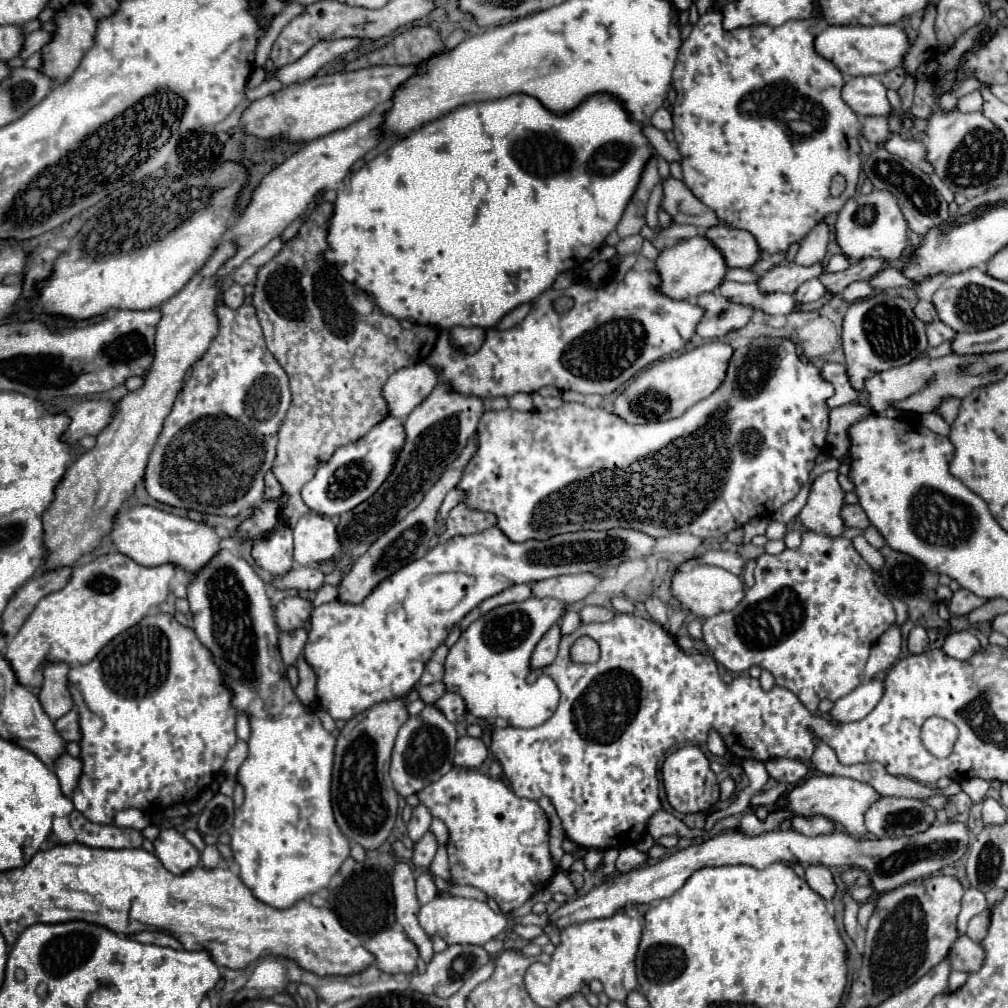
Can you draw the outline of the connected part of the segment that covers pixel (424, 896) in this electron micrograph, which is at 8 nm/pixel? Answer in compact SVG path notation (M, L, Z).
M427 871L417 877L417 897L421 903L429 903L431 899L437 897L437 887L433 883L433 875Z

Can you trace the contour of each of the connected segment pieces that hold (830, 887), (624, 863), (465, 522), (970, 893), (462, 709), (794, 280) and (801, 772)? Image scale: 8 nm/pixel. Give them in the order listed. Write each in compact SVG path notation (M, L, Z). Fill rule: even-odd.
M809 865L805 869L805 879L809 883L809 887L813 891L817 891L823 899L831 901L835 891L837 891L837 883L835 883L835 875L829 867L825 865Z
M625 847L619 851L619 859L615 863L617 871L627 873L649 861L649 855L645 851L639 851L637 847Z
M459 503L457 507L453 507L449 511L447 517L447 529L443 535L439 535L439 543L455 537L455 535L471 535L471 533L479 533L483 529L489 529L497 523L497 517L493 513L487 511L479 511L479 509L471 509L465 503Z
M969 887L965 889L965 895L963 895L963 901L961 901L961 913L957 917L957 931L963 935L965 929L967 929L967 923L973 915L981 913L983 909L987 907L985 903L985 895L981 891L977 891L975 887Z
M445 693L435 705L445 713L445 717L451 723L459 723L465 719L467 707L465 707L465 699L459 693Z
M783 263L783 265L773 267L767 275L759 279L759 289L763 293L775 293L775 291L795 293L803 281L815 279L821 273L823 273L823 263L815 263L809 267L795 265L795 263Z
M771 759L765 763L771 779L787 783L787 785L797 785L809 775L809 767L803 761L797 759Z

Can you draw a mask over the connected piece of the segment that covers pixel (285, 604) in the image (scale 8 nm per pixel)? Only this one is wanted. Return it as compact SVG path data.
M287 597L275 607L275 619L279 631L295 631L299 627L305 627L311 617L313 605L305 601L303 597Z

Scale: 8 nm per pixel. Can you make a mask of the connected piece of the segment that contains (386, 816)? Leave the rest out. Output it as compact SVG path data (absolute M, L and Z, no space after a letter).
M403 699L377 703L375 707L359 713L343 727L337 737L331 803L335 821L347 841L365 849L379 849L393 831L399 795L393 789L389 775L389 761L399 727L409 719Z

